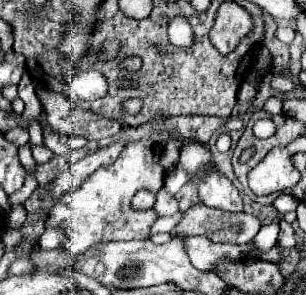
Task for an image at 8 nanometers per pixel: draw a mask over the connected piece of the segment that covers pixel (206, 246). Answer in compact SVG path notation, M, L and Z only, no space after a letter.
M187 236L185 240L185 252L191 258L191 264L199 270L211 270L219 258L229 256L231 260L243 260L251 254L251 246L235 246L235 244L213 244L209 238L201 236Z

